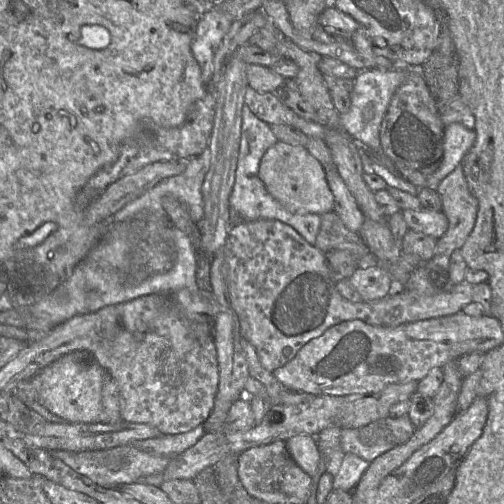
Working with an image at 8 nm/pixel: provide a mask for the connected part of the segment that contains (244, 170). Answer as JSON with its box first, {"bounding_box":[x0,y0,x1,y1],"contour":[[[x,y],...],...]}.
{"bounding_box":[230,103,321,245],"contour":[[[245,103],[242,108],[241,138],[235,170],[235,182],[230,194],[231,209],[241,220],[280,220],[295,229],[309,244],[314,245],[320,230],[321,215],[314,213],[299,214],[289,211],[269,194],[259,176],[259,166],[264,153],[277,141],[278,139],[270,124],[259,119]]]}

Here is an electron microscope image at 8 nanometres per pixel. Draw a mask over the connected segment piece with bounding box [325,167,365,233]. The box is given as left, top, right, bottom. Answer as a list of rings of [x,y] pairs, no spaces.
[[[335,167],[327,169],[325,172],[327,183],[334,196],[333,211],[350,231],[359,233],[365,216],[359,209],[355,198]]]

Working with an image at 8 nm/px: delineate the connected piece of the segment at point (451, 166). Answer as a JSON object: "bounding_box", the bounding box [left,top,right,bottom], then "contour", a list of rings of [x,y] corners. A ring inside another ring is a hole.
{"bounding_box":[426,122,476,186],"contour":[[[454,122],[445,126],[444,159],[439,169],[426,177],[428,182],[437,186],[446,176],[452,173],[472,148],[476,140],[474,130],[467,129],[463,124]]]}

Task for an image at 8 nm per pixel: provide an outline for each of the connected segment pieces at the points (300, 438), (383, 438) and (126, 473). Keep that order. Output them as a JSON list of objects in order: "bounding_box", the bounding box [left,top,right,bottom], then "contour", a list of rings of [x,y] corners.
[{"bounding_box":[286,434,322,476],"contour":[[[300,434],[286,441],[286,446],[295,462],[309,475],[314,476],[322,459],[317,438]]]},{"bounding_box":[359,414,415,445],"contour":[[[409,414],[399,418],[385,418],[371,422],[359,428],[359,439],[365,445],[393,443],[400,445],[408,441],[415,433]]]},{"bounding_box":[55,445,170,488],"contour":[[[131,445],[97,451],[64,451],[55,450],[57,458],[61,459],[74,471],[88,477],[95,484],[105,488],[117,488],[123,484],[138,482],[146,476],[162,472],[170,463],[167,456],[160,456],[141,451]]]}]

